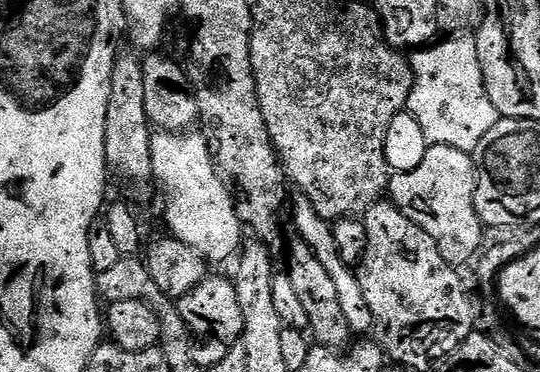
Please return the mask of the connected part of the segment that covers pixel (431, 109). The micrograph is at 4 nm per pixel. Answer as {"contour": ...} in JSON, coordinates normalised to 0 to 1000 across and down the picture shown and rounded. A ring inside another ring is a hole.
{"contour":[[[844,89],[770,134],[757,167],[765,239],[757,250],[752,296],[772,315],[791,387],[831,390],[839,401],[880,409],[891,390],[891,368],[920,336],[926,309],[898,239],[878,91]]]}

